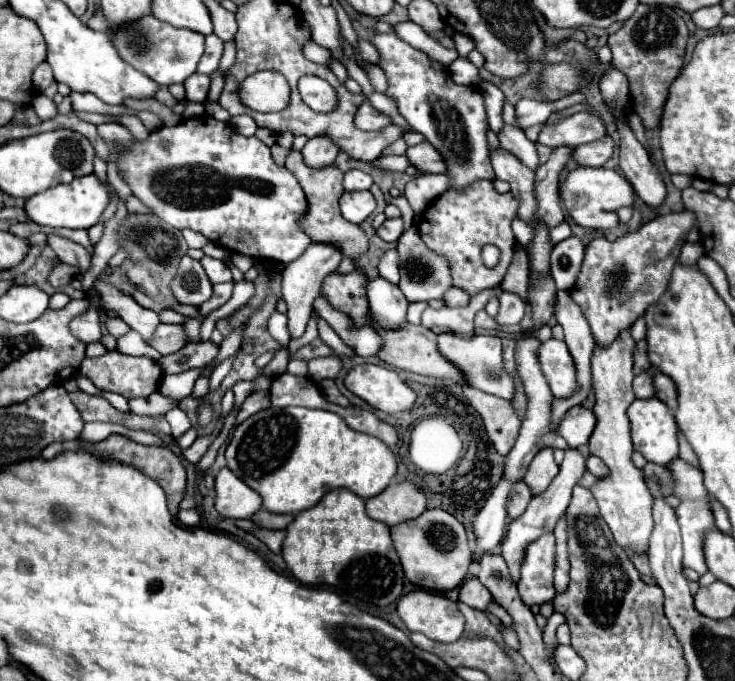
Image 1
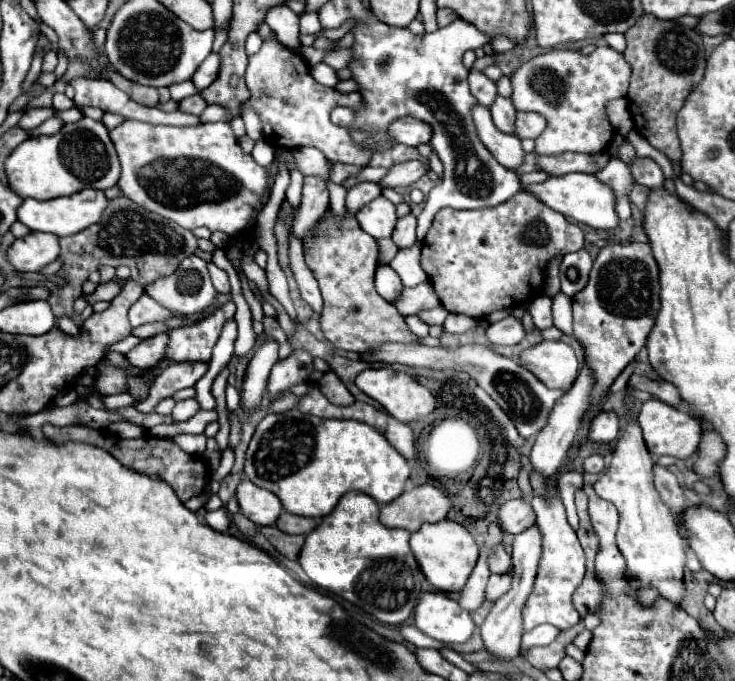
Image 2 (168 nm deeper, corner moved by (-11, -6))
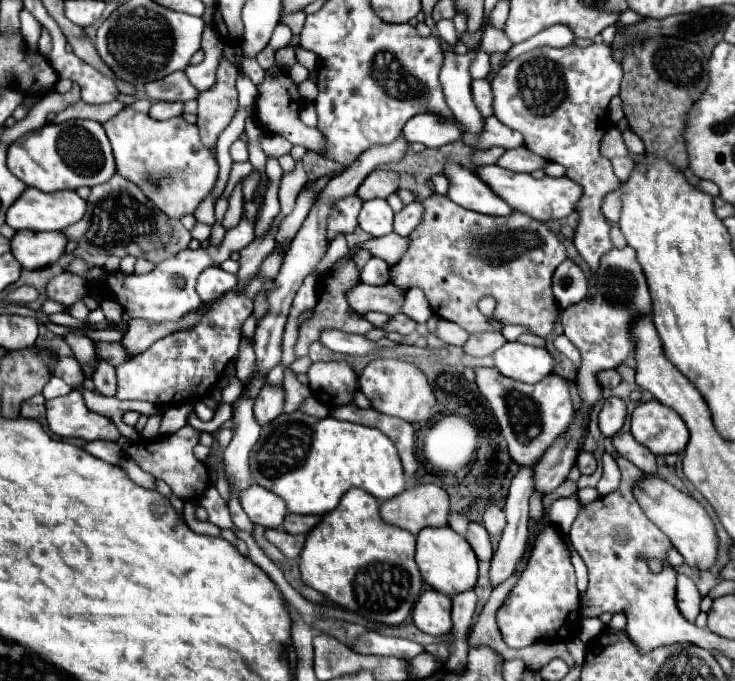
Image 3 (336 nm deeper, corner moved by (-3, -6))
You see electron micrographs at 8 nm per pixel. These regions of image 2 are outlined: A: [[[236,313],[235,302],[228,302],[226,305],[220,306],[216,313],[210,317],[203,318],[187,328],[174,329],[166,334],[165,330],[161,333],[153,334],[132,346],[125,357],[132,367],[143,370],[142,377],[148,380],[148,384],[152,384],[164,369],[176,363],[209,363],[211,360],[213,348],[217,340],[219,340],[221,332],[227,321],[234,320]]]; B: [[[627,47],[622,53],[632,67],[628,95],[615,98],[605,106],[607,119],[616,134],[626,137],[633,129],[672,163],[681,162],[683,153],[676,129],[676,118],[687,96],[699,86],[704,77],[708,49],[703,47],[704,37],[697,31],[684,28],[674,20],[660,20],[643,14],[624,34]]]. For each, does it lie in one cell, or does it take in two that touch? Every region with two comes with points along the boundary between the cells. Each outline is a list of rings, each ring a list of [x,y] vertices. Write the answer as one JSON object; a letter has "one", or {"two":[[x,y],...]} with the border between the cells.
{"A":{"two":[[168,334],[162,361],[143,371]]},"B":{"two":[[626,96],[630,112],[634,128]]}}

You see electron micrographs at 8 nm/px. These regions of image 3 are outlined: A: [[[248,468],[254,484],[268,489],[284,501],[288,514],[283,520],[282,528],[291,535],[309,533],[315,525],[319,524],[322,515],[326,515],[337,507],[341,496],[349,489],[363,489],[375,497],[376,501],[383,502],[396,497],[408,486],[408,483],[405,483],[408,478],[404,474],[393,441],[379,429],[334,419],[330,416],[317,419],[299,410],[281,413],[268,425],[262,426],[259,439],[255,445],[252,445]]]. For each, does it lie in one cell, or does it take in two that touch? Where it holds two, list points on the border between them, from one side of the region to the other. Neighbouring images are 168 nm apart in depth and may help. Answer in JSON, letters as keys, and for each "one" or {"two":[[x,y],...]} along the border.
{"A":{"two":[[288,513],[305,514],[321,516]]}}

